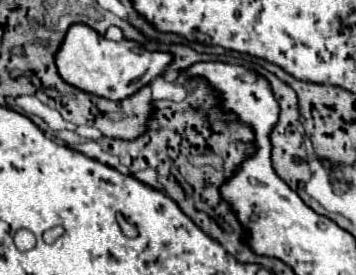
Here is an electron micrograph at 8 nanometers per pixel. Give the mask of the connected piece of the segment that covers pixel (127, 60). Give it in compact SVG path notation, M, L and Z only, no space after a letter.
M74 24L68 28L68 32L54 56L56 70L66 84L70 84L78 90L84 90L88 94L100 96L100 98L108 98L108 100L128 98L138 88L146 86L150 80L158 78L170 60L172 60L170 54L148 52L138 42L106 40L84 24Z

